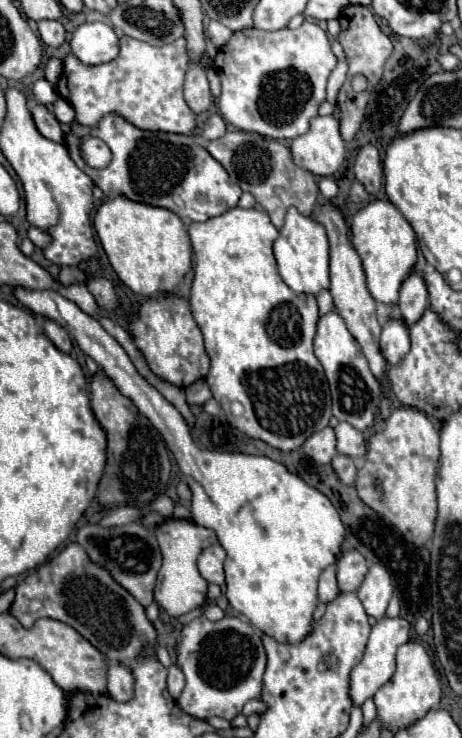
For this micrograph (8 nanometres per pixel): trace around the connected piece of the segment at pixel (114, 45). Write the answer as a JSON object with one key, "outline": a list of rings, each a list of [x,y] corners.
{"outline":[[[100,21],[82,23],[70,39],[70,49],[84,65],[108,63],[120,51],[114,29]]]}

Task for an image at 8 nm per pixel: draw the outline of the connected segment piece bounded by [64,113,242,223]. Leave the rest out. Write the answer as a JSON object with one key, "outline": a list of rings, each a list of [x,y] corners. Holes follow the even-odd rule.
{"outline":[[[116,113],[102,117],[92,129],[74,121],[70,131],[64,135],[64,145],[72,161],[94,181],[96,187],[104,191],[108,199],[120,195],[136,203],[170,209],[182,219],[202,223],[236,207],[242,195],[242,189],[230,181],[226,169],[202,145],[198,145],[192,135],[144,131]],[[84,135],[100,137],[112,149],[114,157],[106,169],[92,169],[82,161],[78,147]],[[172,195],[178,195],[180,201],[174,203]]]}

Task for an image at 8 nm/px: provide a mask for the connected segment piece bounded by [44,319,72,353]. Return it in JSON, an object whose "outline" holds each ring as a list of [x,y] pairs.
{"outline":[[[46,321],[44,323],[44,333],[48,335],[48,339],[62,351],[62,353],[70,353],[72,351],[72,339],[68,335],[68,331],[64,327],[60,327],[56,321]]]}

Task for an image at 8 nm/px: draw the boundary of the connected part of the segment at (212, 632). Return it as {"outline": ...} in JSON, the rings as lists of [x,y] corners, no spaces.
{"outline":[[[226,615],[216,623],[196,617],[184,625],[178,639],[176,665],[186,677],[186,687],[176,703],[192,717],[224,717],[232,721],[246,701],[262,695],[266,653],[260,631],[238,617]]]}

